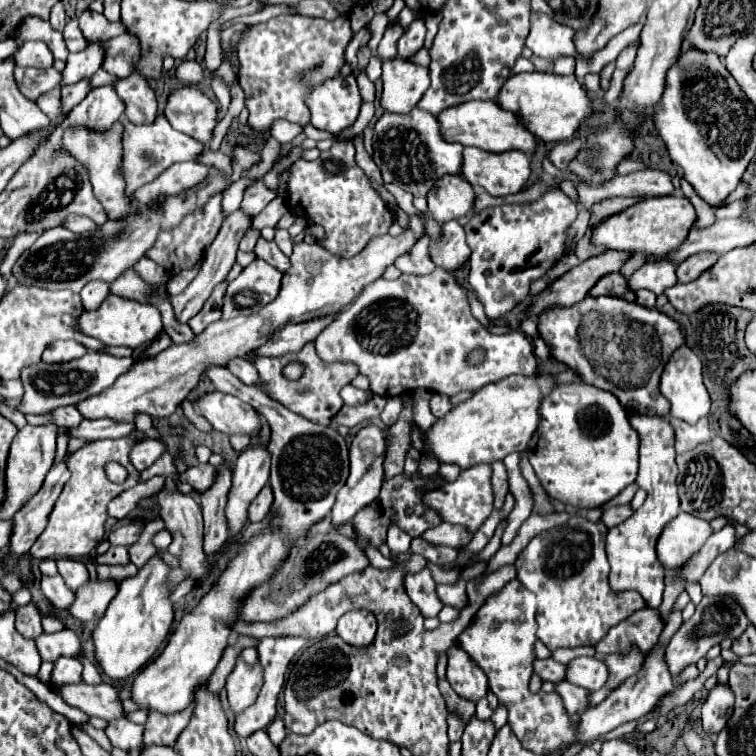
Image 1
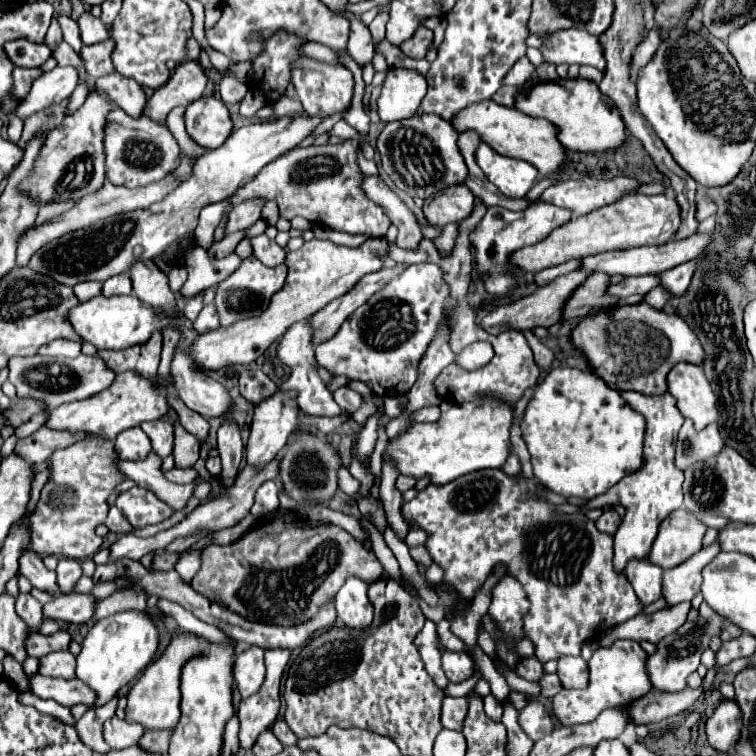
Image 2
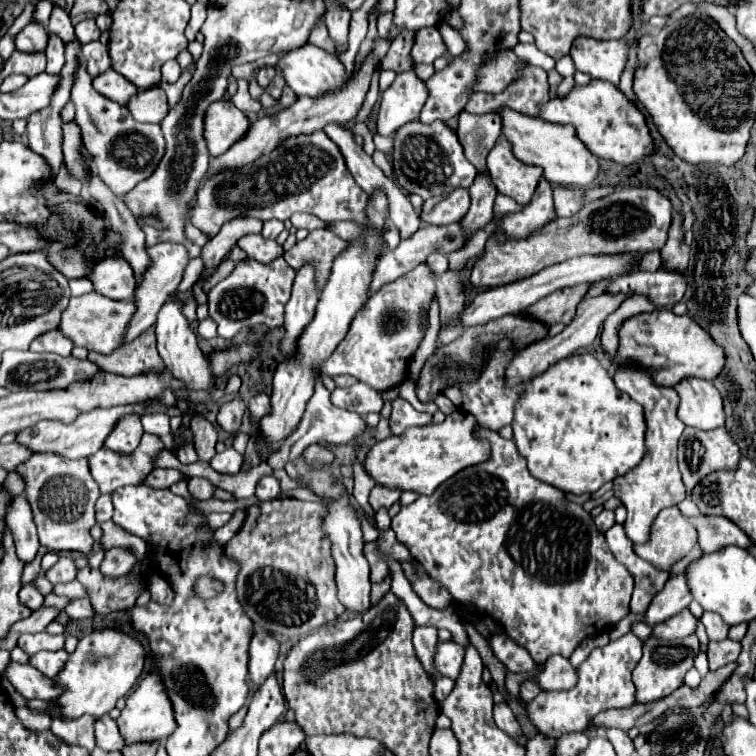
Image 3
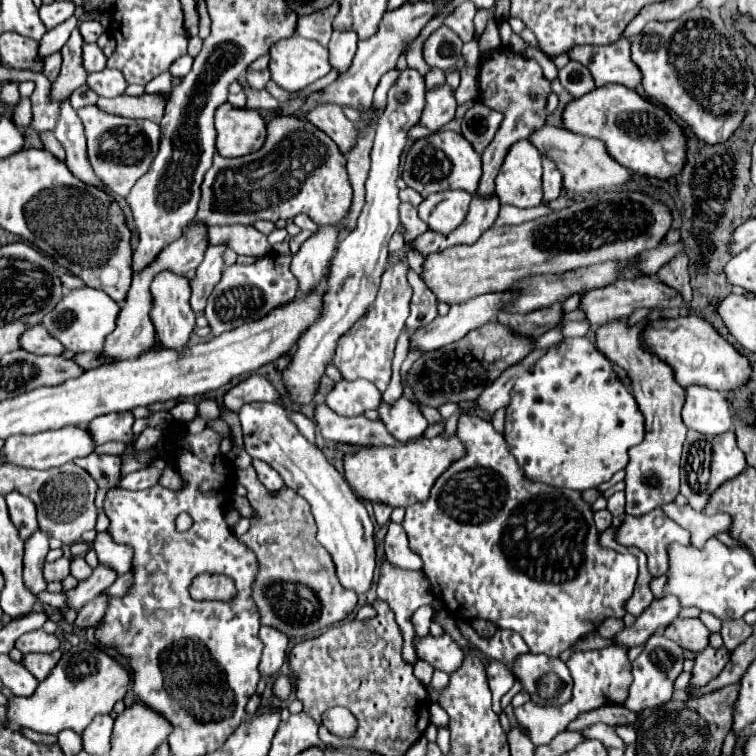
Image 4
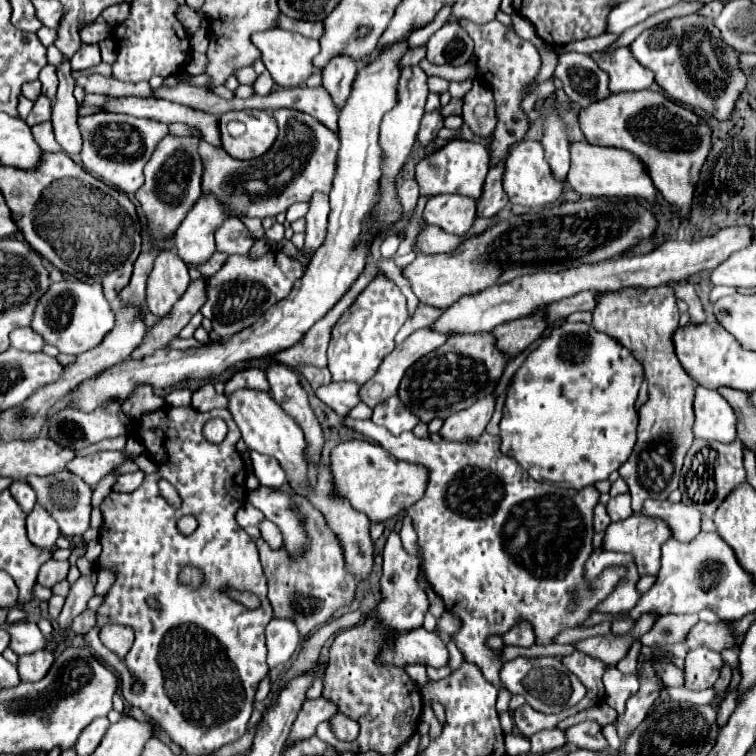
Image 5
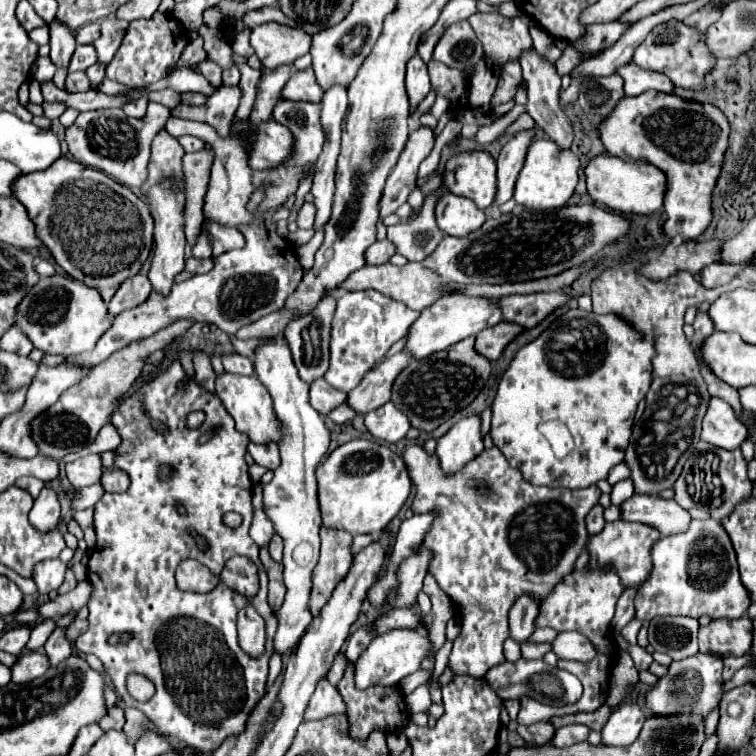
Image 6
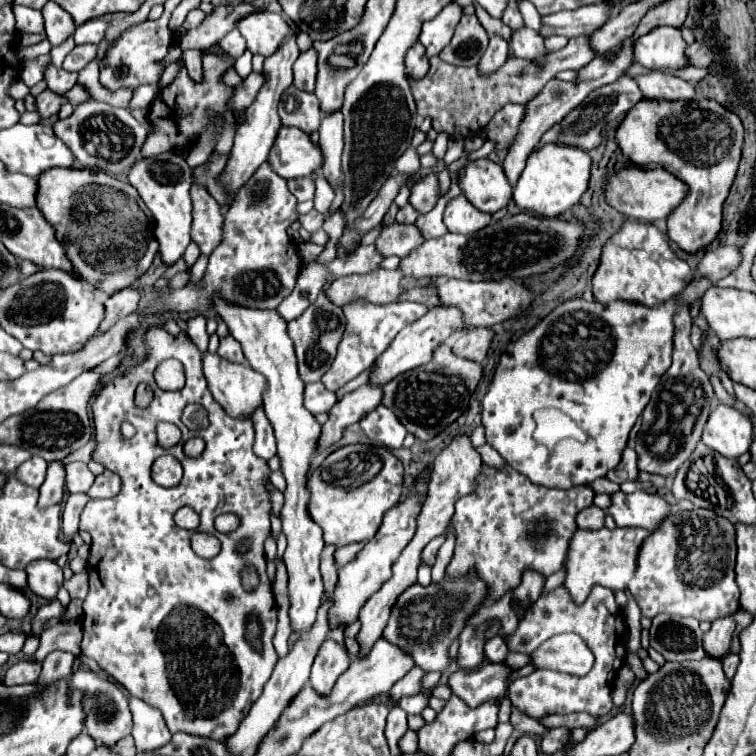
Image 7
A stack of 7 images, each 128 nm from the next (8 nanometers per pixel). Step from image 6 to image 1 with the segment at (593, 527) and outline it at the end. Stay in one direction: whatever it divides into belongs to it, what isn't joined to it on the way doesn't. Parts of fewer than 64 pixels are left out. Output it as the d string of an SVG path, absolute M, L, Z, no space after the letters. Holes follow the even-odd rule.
M624 504L624 506L612 506L612 508L604 510L604 514L602 514L602 524L606 524L606 528L614 528L614 526L618 526L620 522L624 522L630 514L632 514L632 510L630 510L628 504Z

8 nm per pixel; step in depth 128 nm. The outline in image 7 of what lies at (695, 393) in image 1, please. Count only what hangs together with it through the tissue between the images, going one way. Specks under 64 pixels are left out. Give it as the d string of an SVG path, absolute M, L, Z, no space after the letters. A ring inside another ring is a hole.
M718 404L706 422L702 442L726 458L738 458L750 450L752 424L732 406Z

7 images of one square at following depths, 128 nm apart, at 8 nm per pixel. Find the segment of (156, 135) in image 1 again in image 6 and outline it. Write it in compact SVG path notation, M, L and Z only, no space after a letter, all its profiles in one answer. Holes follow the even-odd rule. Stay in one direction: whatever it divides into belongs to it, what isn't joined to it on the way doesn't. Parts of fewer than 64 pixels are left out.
M158 104L158 110L150 110L144 118L130 118L130 124L126 122L126 116L120 108L108 108L108 110L94 110L94 112L80 112L80 116L76 118L76 122L72 126L66 128L66 144L70 154L74 156L76 162L88 166L88 168L96 168L106 172L110 178L114 178L116 182L128 186L128 188L140 188L146 180L146 168L148 168L148 160L150 160L150 142L156 136L156 132L160 128L164 128L166 120L170 118L170 108Z

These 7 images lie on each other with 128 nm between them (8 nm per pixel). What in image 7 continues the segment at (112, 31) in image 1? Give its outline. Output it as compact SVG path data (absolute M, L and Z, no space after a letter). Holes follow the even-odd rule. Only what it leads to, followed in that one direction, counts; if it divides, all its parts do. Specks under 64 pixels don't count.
M104 18L90 20L88 24L82 24L76 28L74 40L76 40L76 44L100 44L106 38L108 26L110 26L110 22Z

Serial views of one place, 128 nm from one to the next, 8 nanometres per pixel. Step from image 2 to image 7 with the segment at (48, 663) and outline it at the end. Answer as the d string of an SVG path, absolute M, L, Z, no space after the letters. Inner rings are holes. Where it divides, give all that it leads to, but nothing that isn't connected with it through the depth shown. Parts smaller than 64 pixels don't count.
M20 660L8 668L2 684L18 686L18 684L34 684L40 676L40 664L32 660Z

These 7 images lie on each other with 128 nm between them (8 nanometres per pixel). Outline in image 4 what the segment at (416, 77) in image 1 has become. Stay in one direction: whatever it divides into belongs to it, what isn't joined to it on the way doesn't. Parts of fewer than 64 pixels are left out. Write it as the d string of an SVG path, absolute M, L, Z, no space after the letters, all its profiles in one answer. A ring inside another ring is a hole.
M406 68L388 92L388 104L376 124L372 168L366 180L366 204L358 216L354 232L346 234L338 244L328 276L328 292L324 294L324 316L300 336L292 354L292 362L284 370L284 382L292 394L292 400L298 404L308 404L316 396L316 386L320 384L324 366L332 362L338 338L348 332L348 328L352 328L352 324L360 316L364 316L366 308L376 298L380 276L386 270L388 242L400 226L400 188L396 186L396 180L400 178L400 156L410 142L410 128L416 126L420 120L420 114L424 110L424 96L424 76L420 76L412 68Z

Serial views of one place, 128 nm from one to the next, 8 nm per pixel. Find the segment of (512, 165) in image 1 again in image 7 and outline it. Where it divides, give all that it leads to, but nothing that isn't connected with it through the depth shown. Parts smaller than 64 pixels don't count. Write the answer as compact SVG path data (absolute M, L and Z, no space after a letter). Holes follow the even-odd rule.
M546 144L542 150L528 156L526 168L514 186L514 202L520 210L534 212L542 218L556 218L582 200L590 182L590 166L592 158L586 150L576 146Z

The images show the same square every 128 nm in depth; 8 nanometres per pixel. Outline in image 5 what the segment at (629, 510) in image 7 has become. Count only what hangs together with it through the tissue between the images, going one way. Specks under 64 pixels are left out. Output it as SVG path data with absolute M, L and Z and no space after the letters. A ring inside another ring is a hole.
M646 500L640 514L662 518L670 528L672 538L680 542L690 542L700 532L702 514L696 508L686 506L682 502L674 504L670 500Z

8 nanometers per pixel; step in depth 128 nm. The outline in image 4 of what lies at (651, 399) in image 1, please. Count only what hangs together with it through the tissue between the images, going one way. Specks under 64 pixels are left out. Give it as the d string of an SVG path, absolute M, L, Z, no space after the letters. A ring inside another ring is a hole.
M690 314L686 318L666 318L650 322L644 330L646 346L652 348L664 362L668 362L676 372L676 382L680 386L706 386L714 390L732 390L740 384L746 384L752 374L748 358L738 352L726 338L722 338L708 320Z

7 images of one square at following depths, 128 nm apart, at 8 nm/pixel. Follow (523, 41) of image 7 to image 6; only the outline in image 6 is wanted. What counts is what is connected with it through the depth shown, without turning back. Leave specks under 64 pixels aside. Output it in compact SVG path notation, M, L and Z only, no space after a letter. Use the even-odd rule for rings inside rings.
M534 48L532 52L524 52L524 56L520 56L520 66L524 72L524 80L528 86L528 104L526 104L526 112L534 118L536 126L542 128L558 146L562 148L570 148L572 142L572 126L570 120L566 118L566 114L560 110L560 100L558 100L558 92L560 92L560 74L556 72L554 62L542 58Z

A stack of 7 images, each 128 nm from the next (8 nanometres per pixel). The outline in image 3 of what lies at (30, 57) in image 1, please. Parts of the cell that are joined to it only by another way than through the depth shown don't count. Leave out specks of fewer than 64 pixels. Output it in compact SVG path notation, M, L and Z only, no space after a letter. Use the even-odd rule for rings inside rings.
M30 22L16 34L16 48L22 52L42 52L46 48L48 34L42 24Z

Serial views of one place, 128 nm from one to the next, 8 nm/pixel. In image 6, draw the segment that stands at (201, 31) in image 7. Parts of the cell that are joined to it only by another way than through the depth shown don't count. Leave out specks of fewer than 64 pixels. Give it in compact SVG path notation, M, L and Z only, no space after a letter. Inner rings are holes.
M274 4L274 6L264 6L264 8L258 8L258 10L252 10L252 12L246 12L244 14L244 24L248 28L252 26L258 26L258 24L264 24L264 22L270 22L270 20L276 20L280 24L288 24L288 26L296 26L294 20L290 20L288 16L282 14L282 10Z

